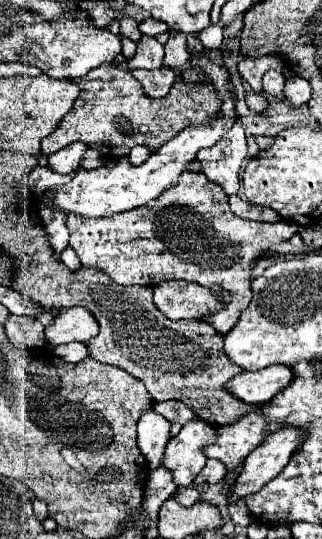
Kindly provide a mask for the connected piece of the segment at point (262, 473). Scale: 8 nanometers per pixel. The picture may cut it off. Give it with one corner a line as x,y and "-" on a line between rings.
293,426
269,434
269,438
261,446
257,446
243,462
241,474
237,476
237,482
229,492
229,500
237,502
239,498
261,490
263,484
273,480
287,466
291,452
295,452
301,442
303,434

